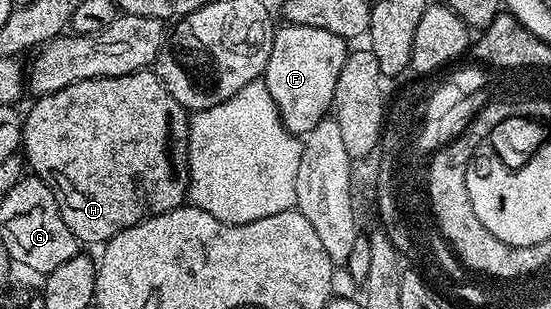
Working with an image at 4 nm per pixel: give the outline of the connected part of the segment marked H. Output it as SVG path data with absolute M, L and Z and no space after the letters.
M139 69L131 75L119 75L118 77L96 77L95 79L87 79L79 83L71 83L67 87L63 87L54 93L48 93L46 97L37 97L34 105L30 107L29 114L26 112L23 117L23 128L21 130L21 143L23 146L23 157L27 162L28 168L31 170L32 176L38 177L40 181L55 195L55 199L59 203L59 211L63 215L63 223L67 223L67 227L77 236L78 242L85 243L90 241L91 244L100 246L102 243L111 240L115 235L119 235L119 231L123 231L127 227L131 227L140 221L146 221L149 217L154 217L160 213L166 213L172 209L176 209L178 205L186 200L187 190L189 188L189 155L187 152L187 110L178 103L171 95L171 91L167 91L167 87L161 82L156 72L149 69Z

